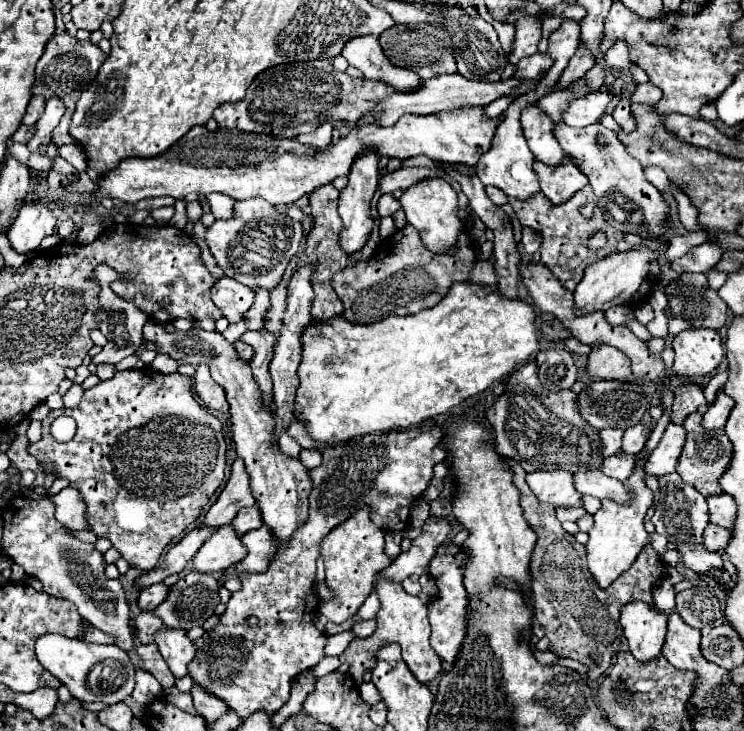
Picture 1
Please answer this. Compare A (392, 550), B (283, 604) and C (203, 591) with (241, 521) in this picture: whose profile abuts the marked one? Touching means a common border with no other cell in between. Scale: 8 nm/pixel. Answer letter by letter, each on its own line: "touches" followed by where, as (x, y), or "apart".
A: apart
B: apart
C: apart

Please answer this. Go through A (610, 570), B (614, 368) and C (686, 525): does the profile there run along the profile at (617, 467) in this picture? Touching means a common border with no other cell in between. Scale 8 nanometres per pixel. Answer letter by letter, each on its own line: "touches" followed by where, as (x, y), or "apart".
A: touches (632, 470)
B: apart
C: apart

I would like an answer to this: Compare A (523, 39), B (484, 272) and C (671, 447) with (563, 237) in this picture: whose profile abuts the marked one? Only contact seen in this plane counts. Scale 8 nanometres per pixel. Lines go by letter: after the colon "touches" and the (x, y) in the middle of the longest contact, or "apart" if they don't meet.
A: apart
B: apart
C: apart

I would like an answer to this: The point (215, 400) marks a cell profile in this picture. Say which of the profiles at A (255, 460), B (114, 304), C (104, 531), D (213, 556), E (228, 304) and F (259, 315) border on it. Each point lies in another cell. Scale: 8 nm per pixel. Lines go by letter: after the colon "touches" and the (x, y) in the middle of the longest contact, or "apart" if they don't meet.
A: touches (216, 383)
B: apart
C: touches (196, 396)
D: apart
E: apart
F: apart

